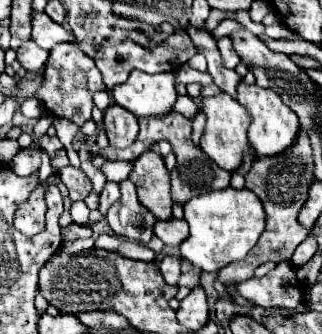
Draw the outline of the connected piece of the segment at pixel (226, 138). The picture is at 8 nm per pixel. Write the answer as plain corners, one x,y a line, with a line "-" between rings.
219,93
215,97
205,97
201,111
207,115
207,125
201,137
201,149
225,171
237,171
243,165
245,151
251,151
249,139
247,139
247,127
251,123
251,117
245,107
239,105
239,101
231,99
227,93

